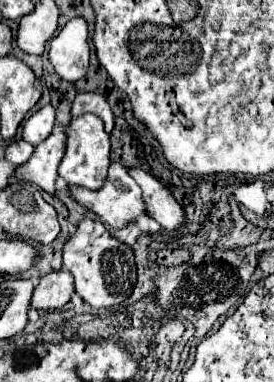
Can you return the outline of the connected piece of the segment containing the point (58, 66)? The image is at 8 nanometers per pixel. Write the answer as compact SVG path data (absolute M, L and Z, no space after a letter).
M84 19L68 21L50 41L50 63L64 81L78 81L88 73L90 43L88 23Z

